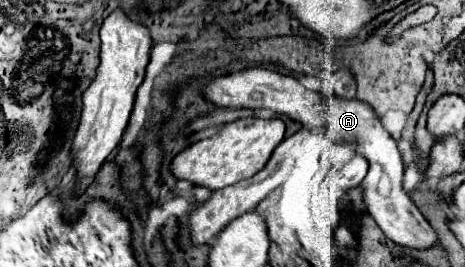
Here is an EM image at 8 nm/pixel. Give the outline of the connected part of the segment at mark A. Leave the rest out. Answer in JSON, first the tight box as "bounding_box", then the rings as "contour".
{"bounding_box":[204,67,438,249],"contour":[[[260,67],[236,71],[212,81],[204,89],[204,97],[216,103],[218,107],[228,107],[228,109],[260,109],[260,107],[272,109],[274,113],[282,113],[294,121],[300,121],[308,129],[324,127],[330,133],[332,141],[336,143],[354,145],[356,153],[366,157],[366,161],[370,163],[370,169],[364,181],[360,183],[360,191],[368,215],[378,223],[382,233],[388,239],[414,249],[426,249],[438,241],[434,229],[428,225],[420,209],[402,191],[402,175],[404,175],[402,153],[394,137],[380,123],[380,117],[376,115],[370,103],[344,97],[334,97],[332,101],[328,101],[328,97],[322,91],[306,89],[298,79],[290,75],[282,75],[278,71],[260,69]]]}

